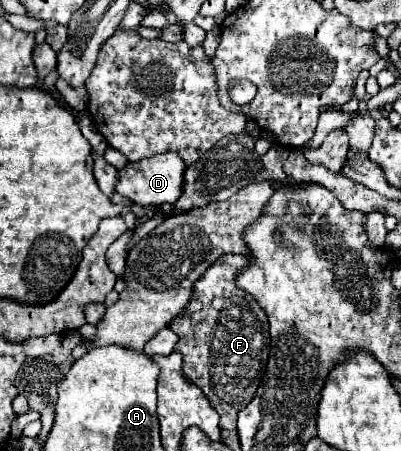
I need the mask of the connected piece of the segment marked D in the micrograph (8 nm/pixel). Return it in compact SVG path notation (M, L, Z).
M165 152L151 158L143 158L135 164L129 162L123 170L119 170L119 182L115 188L121 196L129 198L133 204L141 208L157 208L179 200L179 194L183 194L183 174L185 174L183 160L175 152Z

